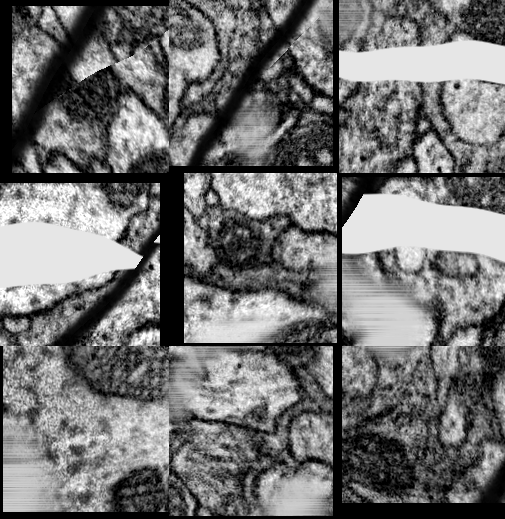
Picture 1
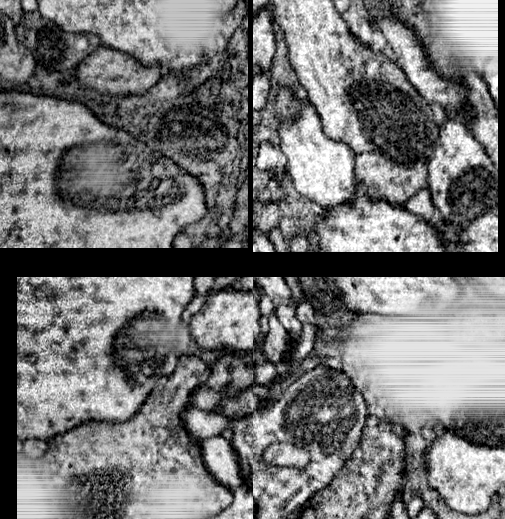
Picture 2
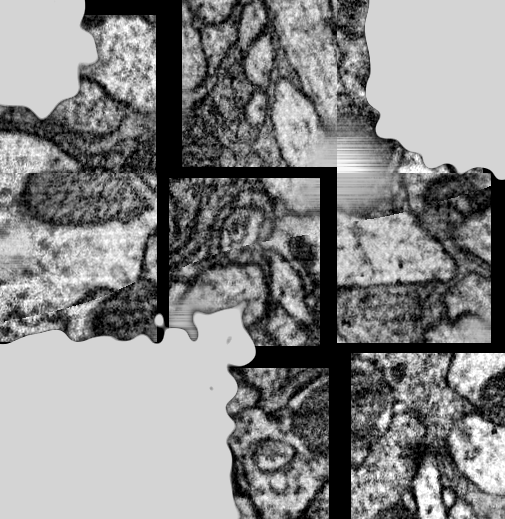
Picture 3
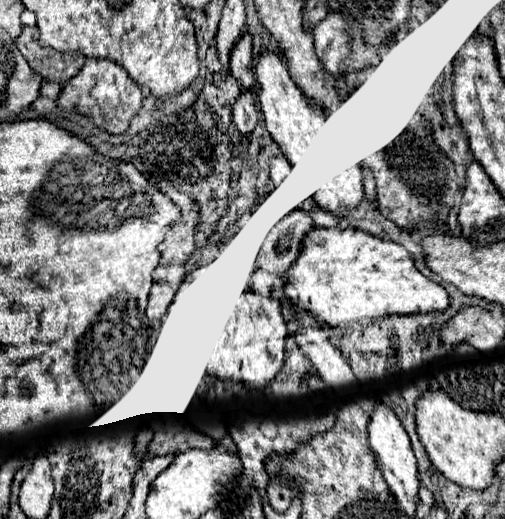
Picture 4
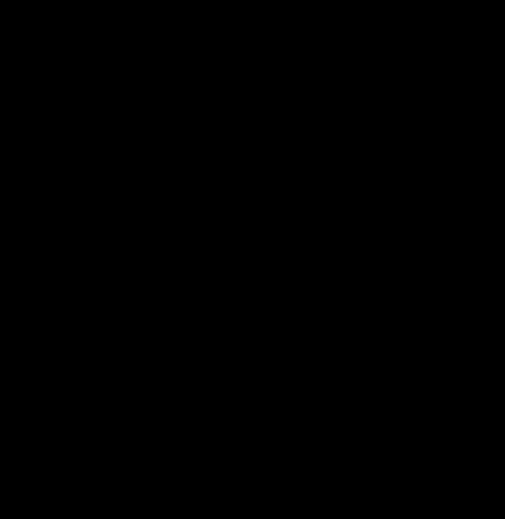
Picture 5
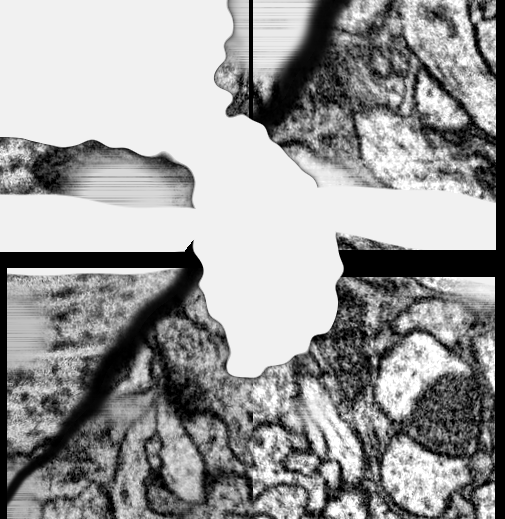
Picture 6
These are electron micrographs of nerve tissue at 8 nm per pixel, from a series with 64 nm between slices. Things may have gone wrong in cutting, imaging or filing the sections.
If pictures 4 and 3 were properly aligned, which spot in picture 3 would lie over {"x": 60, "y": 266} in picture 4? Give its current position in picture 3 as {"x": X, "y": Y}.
{"x": 37, "y": 256}

